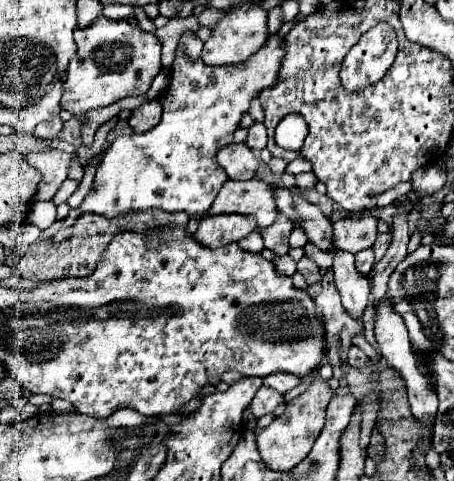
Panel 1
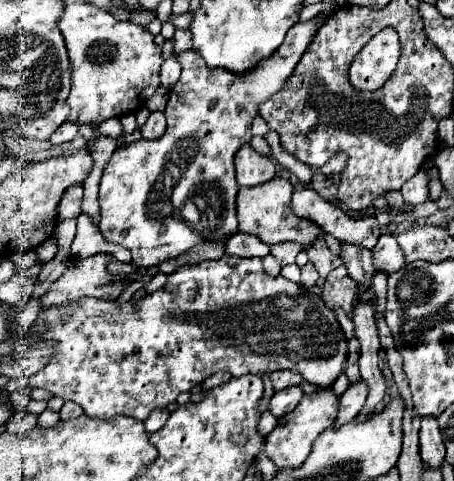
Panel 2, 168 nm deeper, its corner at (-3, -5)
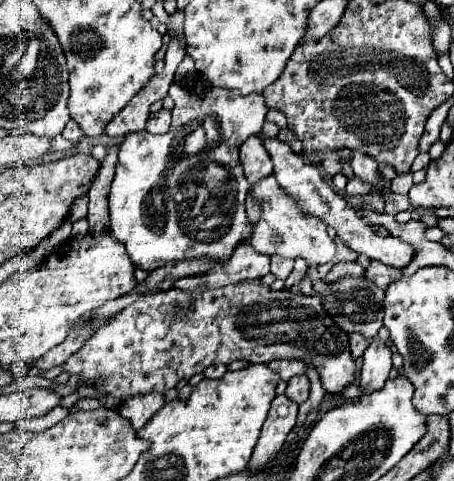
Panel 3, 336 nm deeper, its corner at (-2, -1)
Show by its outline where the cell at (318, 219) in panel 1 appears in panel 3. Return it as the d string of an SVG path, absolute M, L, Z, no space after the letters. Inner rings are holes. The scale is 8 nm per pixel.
M371 262L371 266L367 268L365 276L367 276L371 282L375 282L379 288L385 290L387 284L391 284L391 280L399 280L401 270L397 270L397 268L389 268L389 266L381 264L381 262Z

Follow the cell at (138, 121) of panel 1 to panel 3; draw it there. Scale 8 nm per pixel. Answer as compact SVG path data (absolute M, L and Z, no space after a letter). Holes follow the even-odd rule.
M159 110L157 114L153 114L149 120L147 120L147 130L151 134L163 134L169 130L169 124L171 124L171 112L169 110Z

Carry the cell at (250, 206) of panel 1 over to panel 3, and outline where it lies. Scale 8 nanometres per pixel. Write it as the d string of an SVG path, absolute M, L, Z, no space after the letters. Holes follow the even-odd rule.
M275 176L263 178L259 184L255 184L253 196L262 204L261 220L255 224L255 232L251 238L251 246L267 256L283 256L283 258L303 258L309 266L327 264L335 256L335 242L327 234L327 224L315 216L305 216L305 212L279 188Z

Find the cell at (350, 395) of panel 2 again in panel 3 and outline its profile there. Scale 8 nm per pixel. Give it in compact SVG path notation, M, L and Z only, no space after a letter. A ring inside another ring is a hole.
M373 340L369 348L363 354L363 368L361 368L361 388L367 392L375 392L383 388L393 364L391 364L391 350L381 344L379 340Z

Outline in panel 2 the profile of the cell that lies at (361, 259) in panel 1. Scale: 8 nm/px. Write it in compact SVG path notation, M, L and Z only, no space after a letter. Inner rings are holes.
M382 234L380 242L372 250L372 260L376 262L378 270L384 270L388 274L396 272L400 266L404 266L404 252L400 252L400 246L392 234Z

